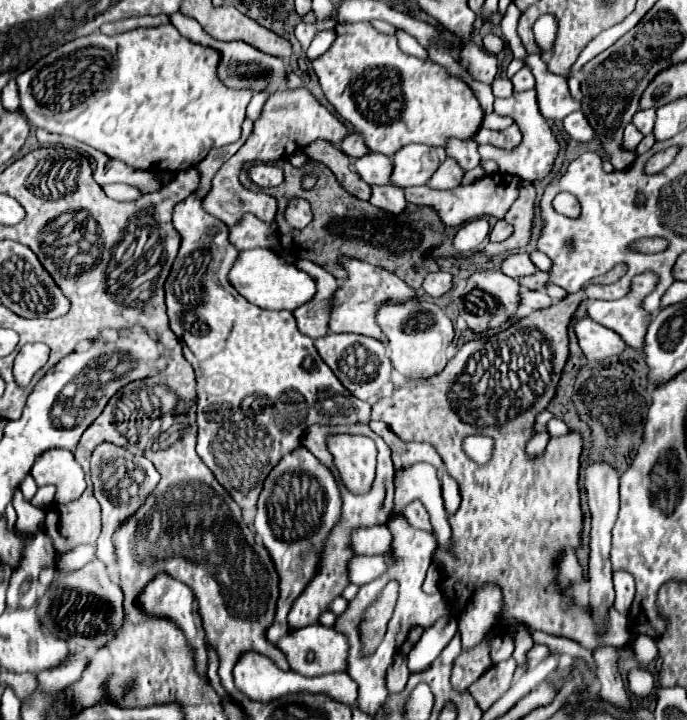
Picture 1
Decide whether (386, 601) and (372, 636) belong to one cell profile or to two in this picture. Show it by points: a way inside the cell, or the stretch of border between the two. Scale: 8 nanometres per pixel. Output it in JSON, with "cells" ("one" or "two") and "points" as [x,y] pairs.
{"cells":"one","points":[[379,620]]}

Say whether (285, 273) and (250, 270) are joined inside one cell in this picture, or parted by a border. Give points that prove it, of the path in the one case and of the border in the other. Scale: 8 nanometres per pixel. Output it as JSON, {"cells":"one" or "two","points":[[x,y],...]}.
{"cells":"one","points":[[268,269]]}

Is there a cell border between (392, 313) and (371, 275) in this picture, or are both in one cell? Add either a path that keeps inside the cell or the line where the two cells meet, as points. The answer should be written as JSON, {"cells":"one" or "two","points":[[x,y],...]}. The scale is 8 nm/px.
{"cells":"two","points":[[385,341],[384,333],[375,319],[378,308],[383,303],[407,303],[411,299],[417,298]]}

